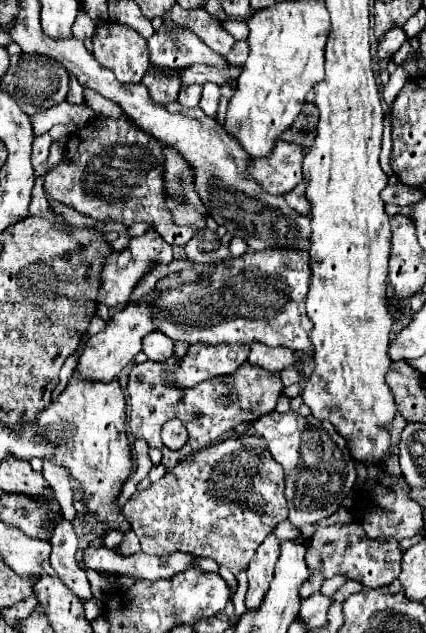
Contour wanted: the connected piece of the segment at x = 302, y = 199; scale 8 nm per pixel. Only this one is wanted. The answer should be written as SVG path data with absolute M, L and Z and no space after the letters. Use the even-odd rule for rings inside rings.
M300 182L296 188L292 188L292 192L286 192L282 198L298 214L304 214L304 216L310 214L310 204L306 200L306 184L304 182Z

